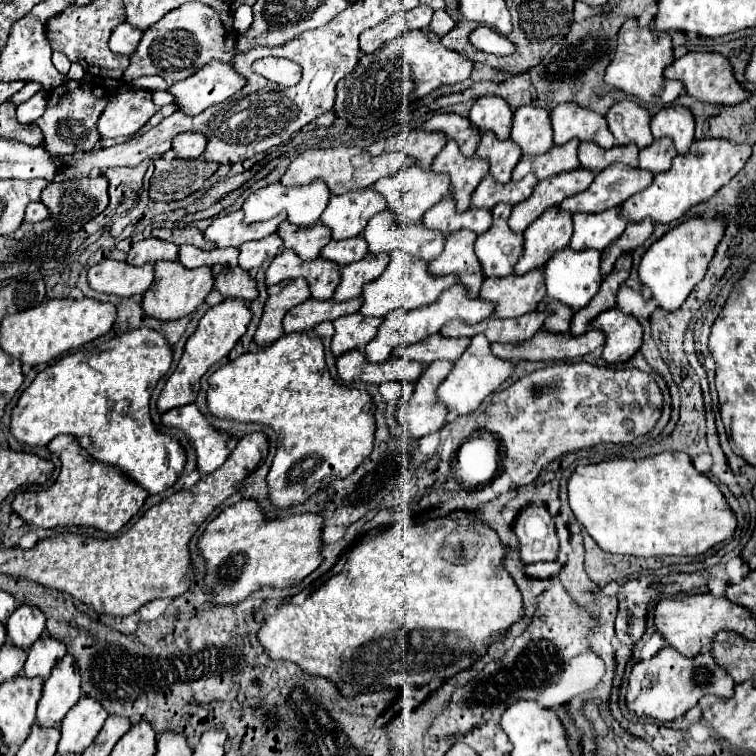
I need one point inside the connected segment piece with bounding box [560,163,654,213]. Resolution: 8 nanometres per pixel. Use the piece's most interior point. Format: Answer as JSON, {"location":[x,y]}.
{"location":[610,188]}

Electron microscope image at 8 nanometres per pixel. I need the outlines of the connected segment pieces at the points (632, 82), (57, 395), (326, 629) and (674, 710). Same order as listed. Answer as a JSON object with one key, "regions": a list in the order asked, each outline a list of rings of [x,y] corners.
{"regions":[[[[628,19],[618,33],[618,49],[612,63],[606,67],[604,81],[616,89],[640,99],[640,103],[670,105],[682,91],[682,83],[664,77],[664,69],[674,61],[670,35],[658,35],[648,25],[640,27],[636,19]]],[[[140,327],[118,335],[90,351],[80,349],[70,353],[36,375],[32,385],[22,393],[18,405],[12,411],[10,433],[28,445],[48,445],[56,435],[70,433],[80,439],[80,445],[98,461],[118,465],[130,479],[142,485],[150,495],[162,493],[172,487],[184,471],[186,451],[180,441],[172,435],[158,431],[150,419],[150,397],[152,389],[164,377],[172,363],[172,347],[166,337],[154,329]]],[[[452,511],[446,517],[438,517],[432,521],[426,521],[422,525],[406,525],[406,523],[394,523],[390,529],[364,539],[350,551],[350,559],[344,565],[342,573],[334,575],[326,585],[322,585],[318,591],[314,591],[302,605],[294,603],[282,603],[274,615],[266,619],[266,623],[258,631],[260,643],[266,647],[266,653],[272,659],[288,659],[296,665],[302,667],[304,673],[308,675],[320,675],[326,679],[332,679],[340,693],[344,697],[354,697],[360,693],[372,693],[372,691],[384,691],[390,687],[404,687],[404,685],[428,685],[432,677],[448,679],[456,675],[458,671],[470,669],[476,659],[480,659],[486,651],[490,641],[500,639],[522,615],[524,615],[524,605],[522,605],[522,595],[512,579],[512,575],[504,569],[502,559],[506,557],[506,545],[502,545],[498,533],[490,529],[486,523],[482,523],[478,517],[474,517],[470,511]]],[[[664,647],[658,651],[652,659],[640,661],[634,665],[628,681],[626,691],[626,705],[630,713],[636,715],[648,715],[662,723],[674,721],[676,717],[682,717],[690,707],[694,707],[700,697],[712,693],[718,697],[732,697],[734,695],[734,679],[714,663],[712,651],[698,653],[696,657],[684,657],[674,647]]]]}

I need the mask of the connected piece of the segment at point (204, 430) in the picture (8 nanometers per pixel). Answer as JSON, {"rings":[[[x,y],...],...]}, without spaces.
{"rings":[[[190,403],[162,413],[162,423],[170,429],[182,429],[190,437],[202,475],[216,471],[228,459],[230,435],[212,427],[196,405]]]}

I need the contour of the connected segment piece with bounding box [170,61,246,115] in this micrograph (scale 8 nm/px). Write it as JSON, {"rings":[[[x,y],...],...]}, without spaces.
{"rings":[[[214,61],[202,67],[202,71],[194,73],[190,79],[174,83],[170,93],[176,97],[176,103],[184,113],[196,115],[210,105],[226,101],[244,85],[246,77],[238,75],[232,63]]]}

